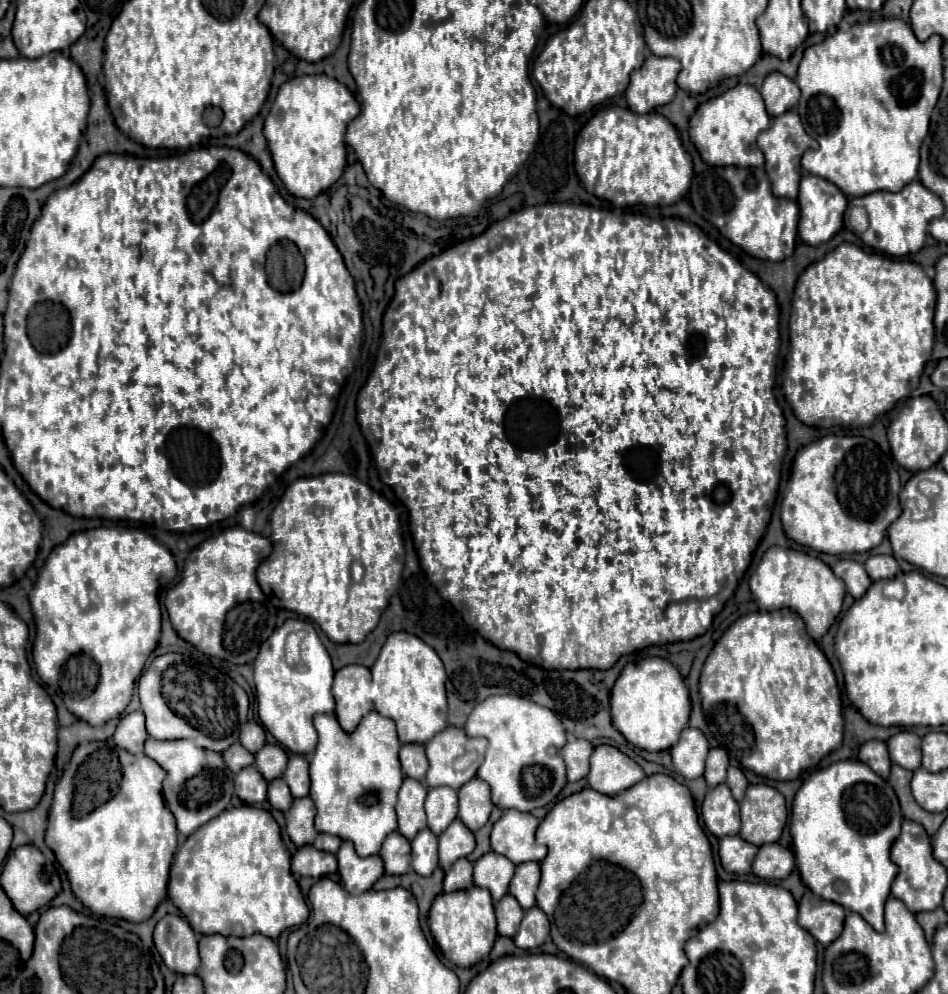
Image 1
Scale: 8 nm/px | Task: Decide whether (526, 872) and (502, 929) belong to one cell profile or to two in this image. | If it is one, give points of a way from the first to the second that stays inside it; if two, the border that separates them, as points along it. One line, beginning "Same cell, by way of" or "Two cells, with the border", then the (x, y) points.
Two cells, with the border (508, 894), (515, 896), (515, 899), (517, 899), (519, 905), (524, 909), (524, 911)

